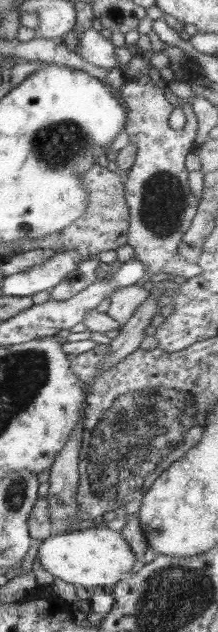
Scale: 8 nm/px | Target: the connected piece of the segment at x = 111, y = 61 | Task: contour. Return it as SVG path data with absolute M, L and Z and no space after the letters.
M90 28L85 32L77 32L79 42L77 44L79 55L93 65L105 69L120 69L119 60L115 54L115 46L111 40L105 39L102 33Z

